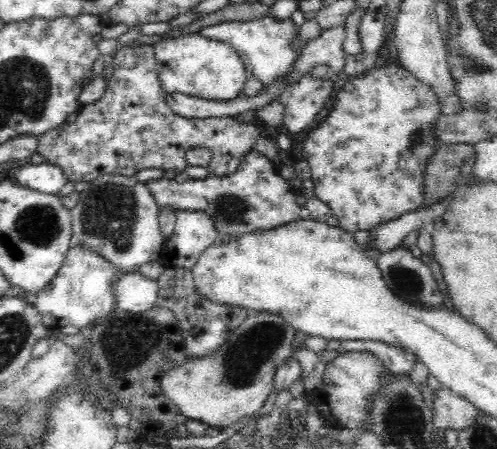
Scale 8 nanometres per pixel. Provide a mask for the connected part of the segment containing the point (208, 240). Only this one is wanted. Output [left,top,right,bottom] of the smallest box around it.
[164,211,219,268]

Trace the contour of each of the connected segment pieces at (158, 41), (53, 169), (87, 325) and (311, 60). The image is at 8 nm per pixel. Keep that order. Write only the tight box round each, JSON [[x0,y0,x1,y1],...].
[[152,33,247,101],[14,161,69,195],[34,249,116,331],[282,25,348,81]]

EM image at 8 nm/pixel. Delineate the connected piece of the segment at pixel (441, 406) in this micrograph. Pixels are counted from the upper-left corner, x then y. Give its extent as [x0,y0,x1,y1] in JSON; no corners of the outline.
[431,388,481,432]

